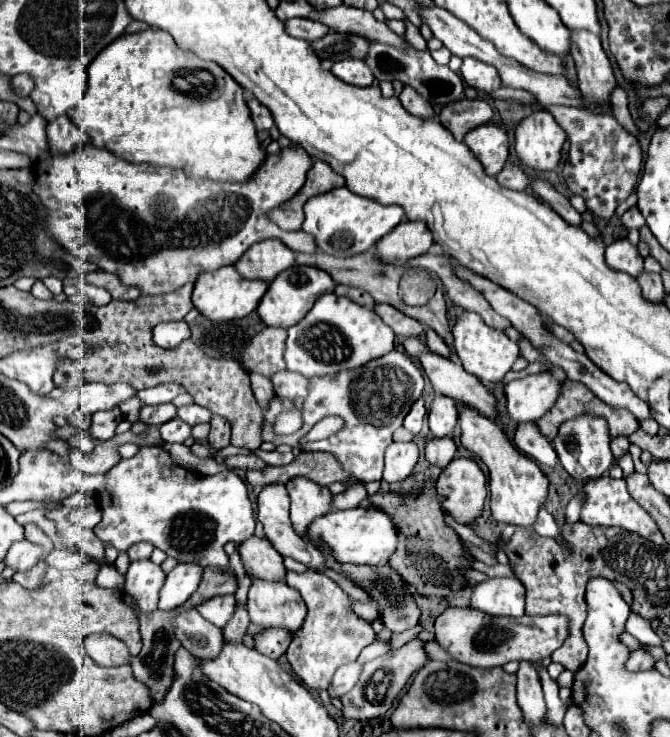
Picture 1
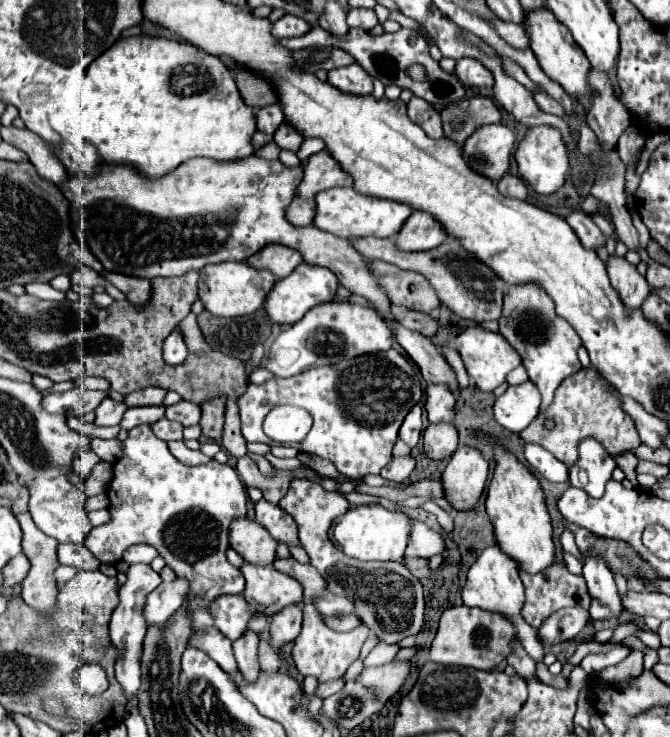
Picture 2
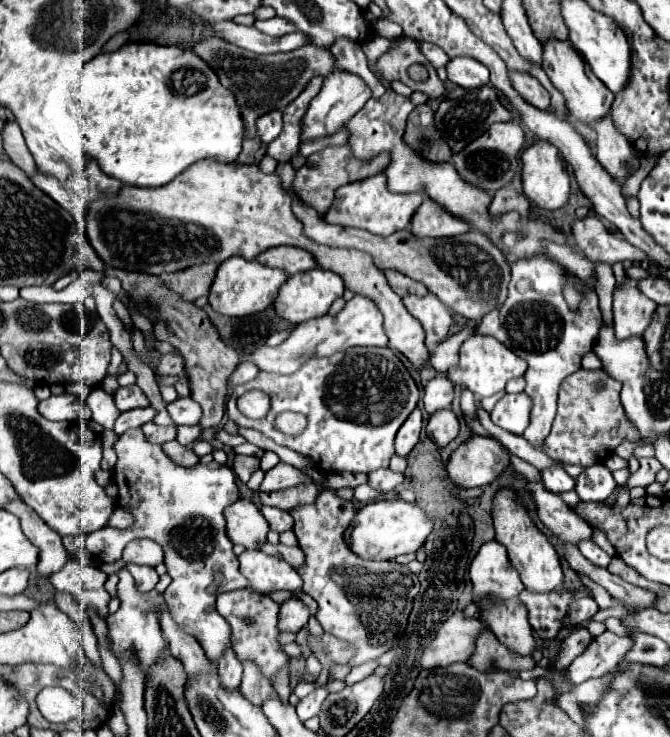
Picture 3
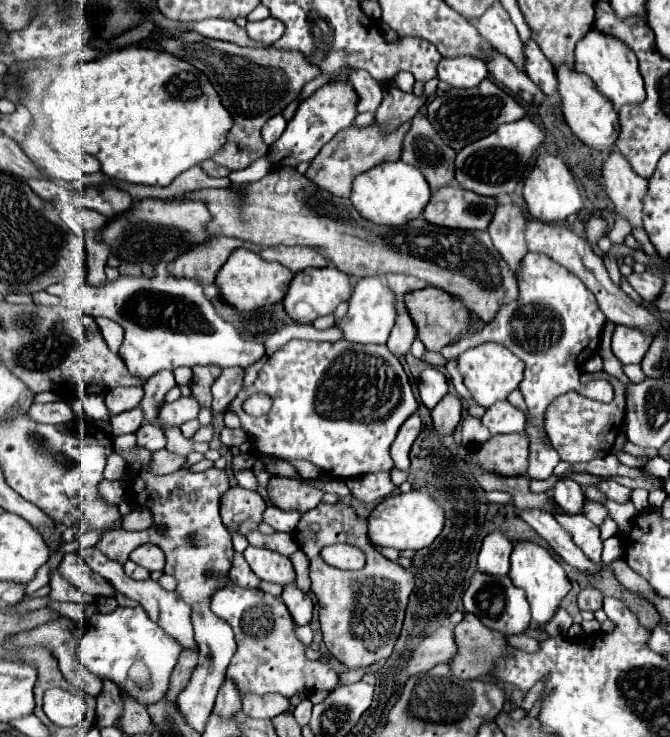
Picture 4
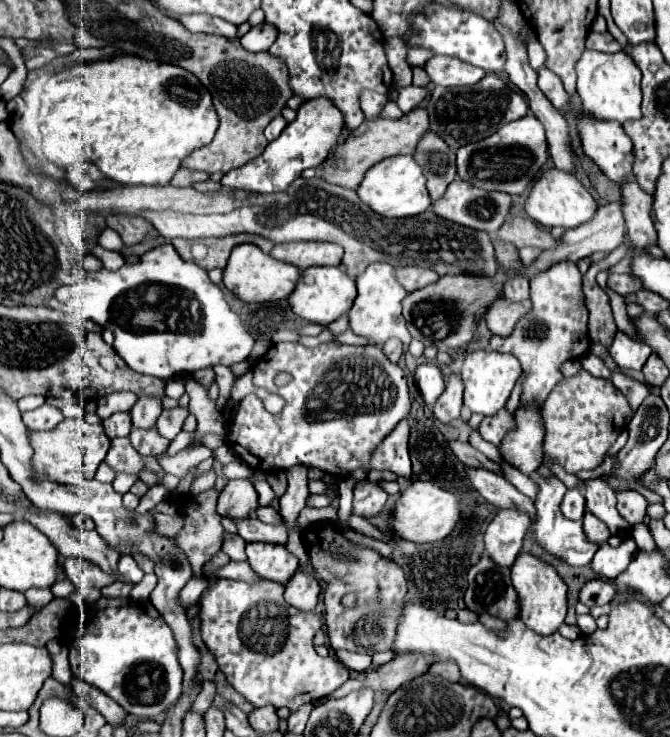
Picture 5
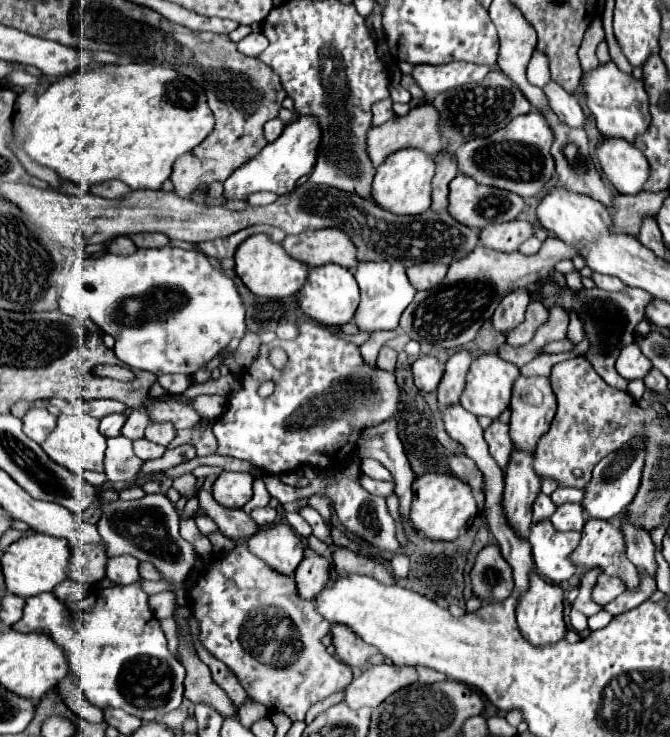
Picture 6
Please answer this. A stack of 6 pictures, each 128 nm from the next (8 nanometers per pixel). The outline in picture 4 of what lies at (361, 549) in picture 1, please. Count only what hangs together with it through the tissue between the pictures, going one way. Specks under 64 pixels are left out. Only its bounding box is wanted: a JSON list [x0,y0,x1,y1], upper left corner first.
[368,490,444,550]

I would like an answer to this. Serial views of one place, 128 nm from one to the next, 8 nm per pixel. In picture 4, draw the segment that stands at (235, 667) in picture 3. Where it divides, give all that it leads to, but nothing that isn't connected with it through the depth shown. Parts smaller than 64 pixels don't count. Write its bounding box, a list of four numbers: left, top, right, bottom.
[214,680,242,718]

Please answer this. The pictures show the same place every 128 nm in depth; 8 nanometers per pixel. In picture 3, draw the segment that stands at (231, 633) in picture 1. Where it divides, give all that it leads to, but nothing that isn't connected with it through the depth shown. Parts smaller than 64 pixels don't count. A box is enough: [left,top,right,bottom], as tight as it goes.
[240,660,278,706]

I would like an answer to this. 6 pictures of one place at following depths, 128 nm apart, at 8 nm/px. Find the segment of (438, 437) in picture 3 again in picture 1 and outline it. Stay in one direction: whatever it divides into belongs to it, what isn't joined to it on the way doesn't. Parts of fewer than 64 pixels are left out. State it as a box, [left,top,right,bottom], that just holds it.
[426,436,456,468]

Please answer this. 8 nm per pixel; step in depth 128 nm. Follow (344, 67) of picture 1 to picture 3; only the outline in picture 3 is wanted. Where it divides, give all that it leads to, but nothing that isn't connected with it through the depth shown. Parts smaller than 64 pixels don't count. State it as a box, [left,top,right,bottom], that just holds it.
[302,72,372,142]

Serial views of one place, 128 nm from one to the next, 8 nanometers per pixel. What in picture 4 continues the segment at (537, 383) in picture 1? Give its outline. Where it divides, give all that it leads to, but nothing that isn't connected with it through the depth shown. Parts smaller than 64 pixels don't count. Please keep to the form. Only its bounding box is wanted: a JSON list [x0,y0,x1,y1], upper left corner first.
[482,400,526,434]

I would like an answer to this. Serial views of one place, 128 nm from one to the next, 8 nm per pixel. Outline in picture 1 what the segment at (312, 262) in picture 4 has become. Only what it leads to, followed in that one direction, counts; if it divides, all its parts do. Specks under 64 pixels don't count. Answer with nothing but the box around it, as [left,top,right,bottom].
[234,240,296,282]

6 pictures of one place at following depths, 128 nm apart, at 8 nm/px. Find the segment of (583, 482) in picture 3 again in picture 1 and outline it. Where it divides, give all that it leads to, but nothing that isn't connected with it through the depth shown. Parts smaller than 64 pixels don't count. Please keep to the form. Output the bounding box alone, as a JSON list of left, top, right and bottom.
[552,416,614,480]

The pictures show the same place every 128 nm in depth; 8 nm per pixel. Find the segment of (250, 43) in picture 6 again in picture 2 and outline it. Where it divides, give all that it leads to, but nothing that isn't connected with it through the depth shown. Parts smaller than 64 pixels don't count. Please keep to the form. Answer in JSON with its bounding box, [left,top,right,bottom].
[272,14,310,38]

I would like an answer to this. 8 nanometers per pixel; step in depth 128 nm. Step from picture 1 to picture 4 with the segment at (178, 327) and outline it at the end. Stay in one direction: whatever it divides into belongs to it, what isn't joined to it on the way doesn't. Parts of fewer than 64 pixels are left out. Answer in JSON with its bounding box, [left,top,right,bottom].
[140,370,176,422]

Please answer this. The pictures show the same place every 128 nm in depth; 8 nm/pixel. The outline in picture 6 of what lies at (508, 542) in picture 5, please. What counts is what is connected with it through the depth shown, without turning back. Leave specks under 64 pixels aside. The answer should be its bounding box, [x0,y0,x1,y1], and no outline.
[504,452,540,538]

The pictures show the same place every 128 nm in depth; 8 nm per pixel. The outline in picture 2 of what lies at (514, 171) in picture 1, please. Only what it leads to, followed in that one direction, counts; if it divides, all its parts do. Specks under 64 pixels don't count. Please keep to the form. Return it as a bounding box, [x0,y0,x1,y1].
[498,172,528,200]

